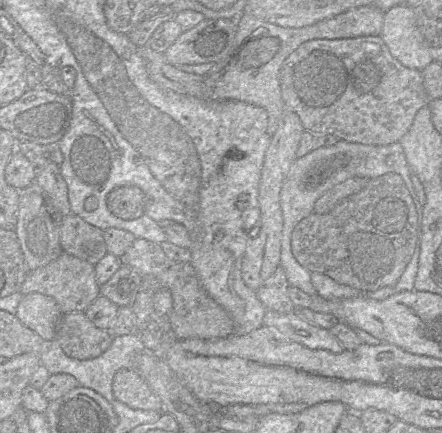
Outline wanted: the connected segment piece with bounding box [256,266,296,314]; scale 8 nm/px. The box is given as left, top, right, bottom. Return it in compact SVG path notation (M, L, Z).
M278 266L272 275L256 290L257 297L266 308L281 314L293 313L296 308L288 296L289 284L282 267Z

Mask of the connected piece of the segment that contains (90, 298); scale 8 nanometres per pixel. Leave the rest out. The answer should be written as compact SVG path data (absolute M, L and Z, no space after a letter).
M62 253L48 265L30 271L20 291L22 295L38 292L52 297L58 303L63 314L85 313L91 303L100 296L100 285L96 280L95 265L67 253Z

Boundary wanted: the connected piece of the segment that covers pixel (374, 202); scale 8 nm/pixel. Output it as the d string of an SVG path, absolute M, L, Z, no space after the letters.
M388 173L369 180L358 193L326 214L311 213L295 226L291 251L310 273L320 273L362 293L394 286L419 242L419 216L403 178Z

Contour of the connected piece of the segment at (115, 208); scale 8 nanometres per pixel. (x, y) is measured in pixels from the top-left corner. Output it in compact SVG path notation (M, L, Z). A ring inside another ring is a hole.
M120 186L107 196L110 212L124 220L134 220L145 214L146 195L137 186Z

